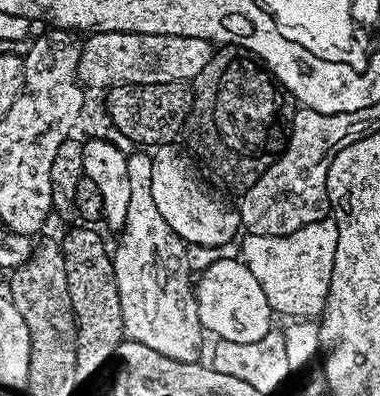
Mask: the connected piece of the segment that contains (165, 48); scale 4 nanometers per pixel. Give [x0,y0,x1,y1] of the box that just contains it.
[77,33,213,91]

